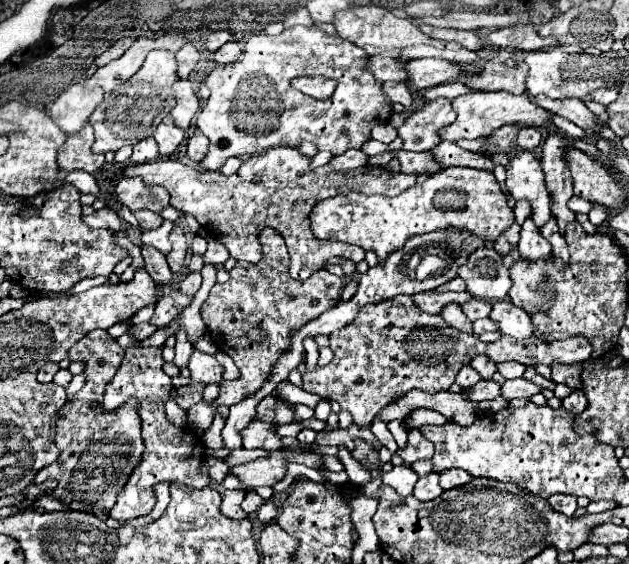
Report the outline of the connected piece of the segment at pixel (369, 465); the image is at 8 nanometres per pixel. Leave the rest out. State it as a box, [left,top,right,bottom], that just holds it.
[351,439,381,471]

